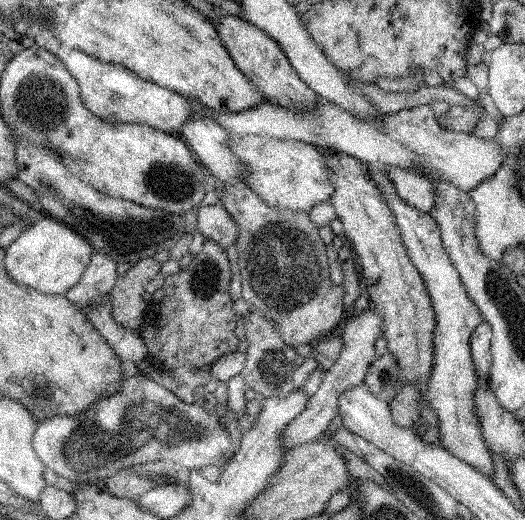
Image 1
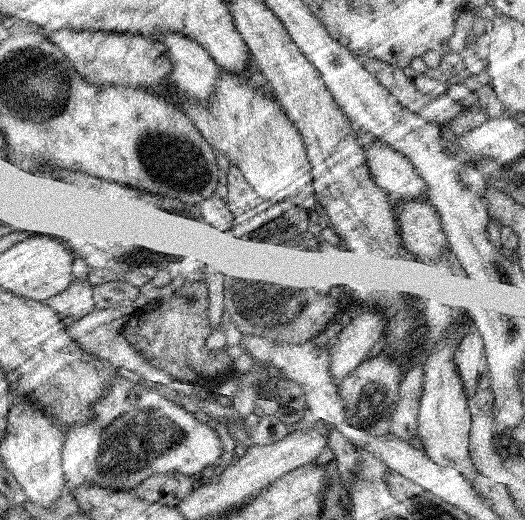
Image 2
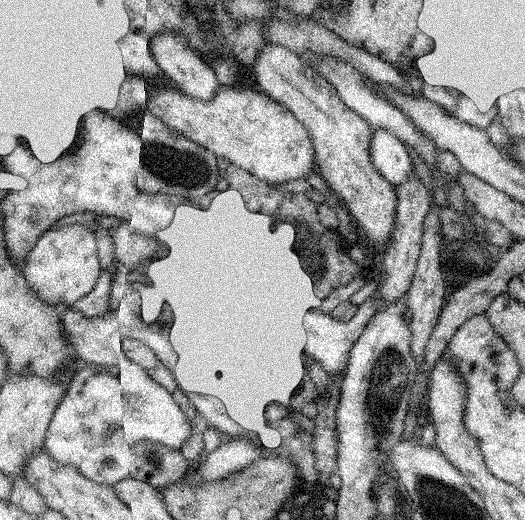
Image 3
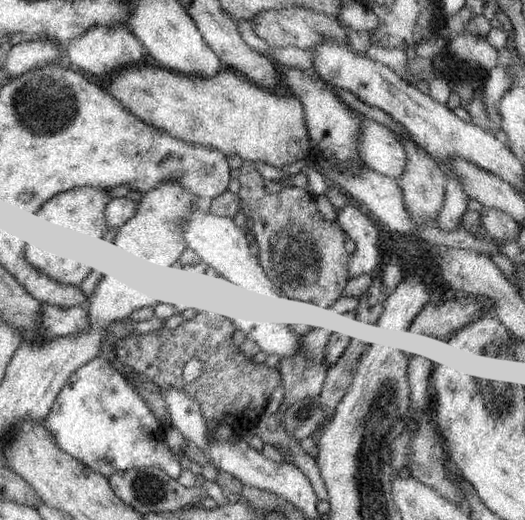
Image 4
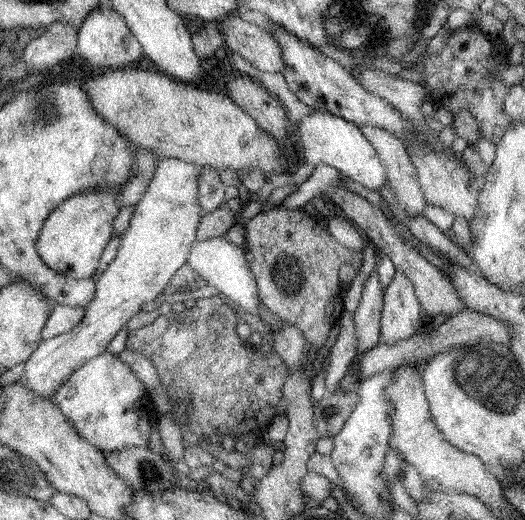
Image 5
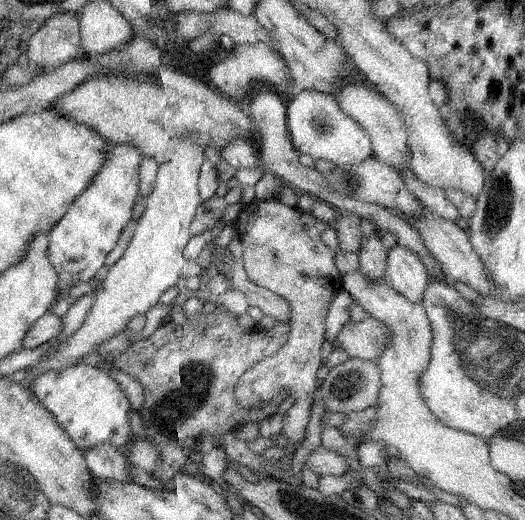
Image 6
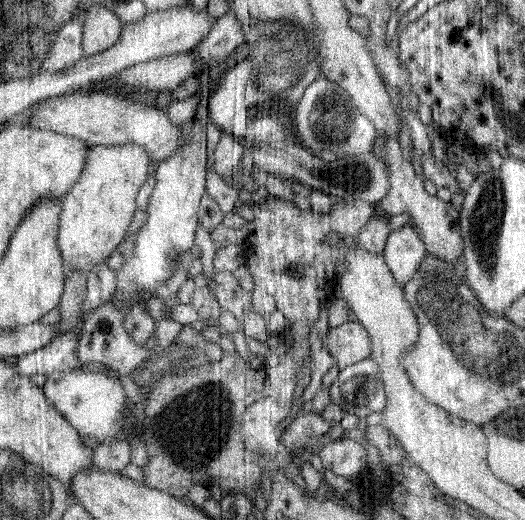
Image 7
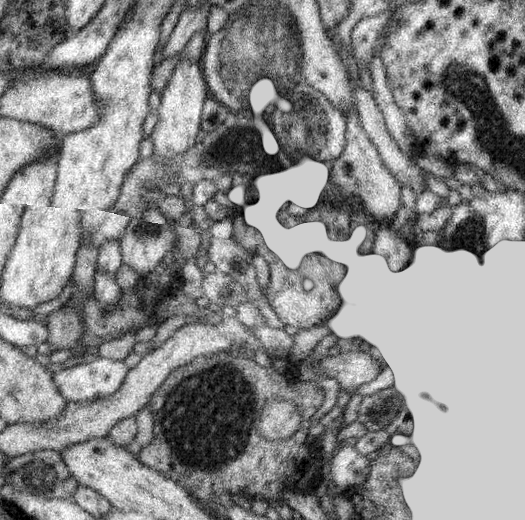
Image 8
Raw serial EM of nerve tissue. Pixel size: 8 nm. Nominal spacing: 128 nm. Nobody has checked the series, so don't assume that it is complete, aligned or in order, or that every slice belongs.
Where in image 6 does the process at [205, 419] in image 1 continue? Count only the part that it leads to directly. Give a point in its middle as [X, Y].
[82, 399]

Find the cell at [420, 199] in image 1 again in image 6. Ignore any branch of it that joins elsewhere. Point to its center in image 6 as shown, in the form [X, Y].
[316, 130]

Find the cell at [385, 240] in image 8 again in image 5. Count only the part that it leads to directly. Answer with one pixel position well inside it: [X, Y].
[401, 314]

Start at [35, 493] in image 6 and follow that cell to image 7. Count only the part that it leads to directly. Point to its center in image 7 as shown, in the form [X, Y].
[26, 494]

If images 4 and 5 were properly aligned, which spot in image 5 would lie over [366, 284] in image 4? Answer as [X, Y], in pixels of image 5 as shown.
[359, 307]

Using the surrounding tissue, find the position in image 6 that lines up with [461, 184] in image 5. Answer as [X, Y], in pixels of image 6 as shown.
[472, 172]

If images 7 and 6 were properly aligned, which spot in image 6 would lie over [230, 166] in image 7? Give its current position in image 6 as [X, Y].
[228, 135]

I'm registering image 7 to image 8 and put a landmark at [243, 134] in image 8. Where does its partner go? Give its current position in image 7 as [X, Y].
[255, 133]

